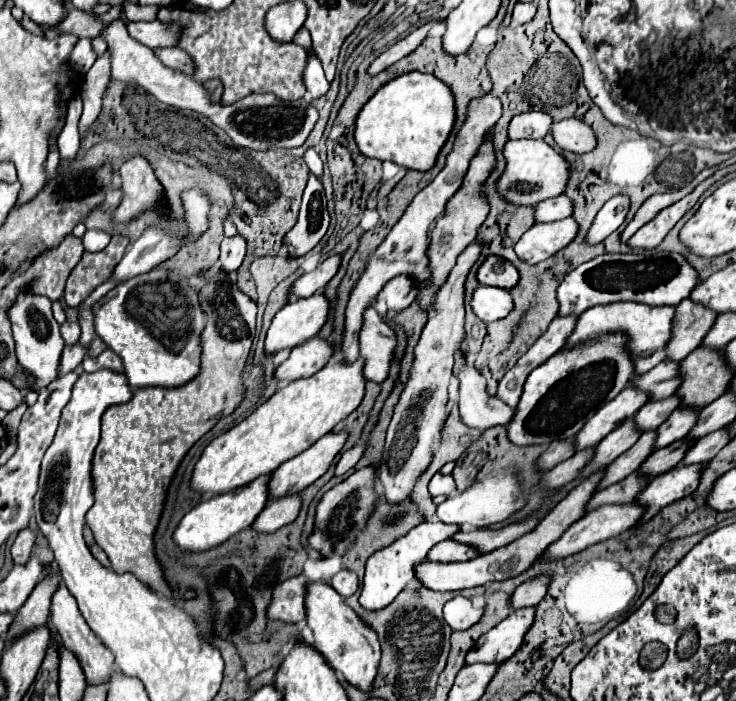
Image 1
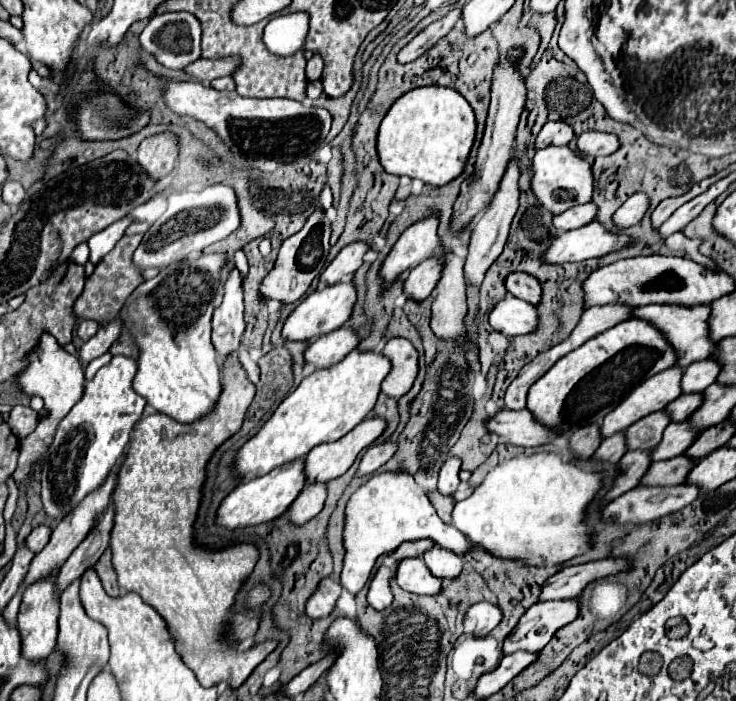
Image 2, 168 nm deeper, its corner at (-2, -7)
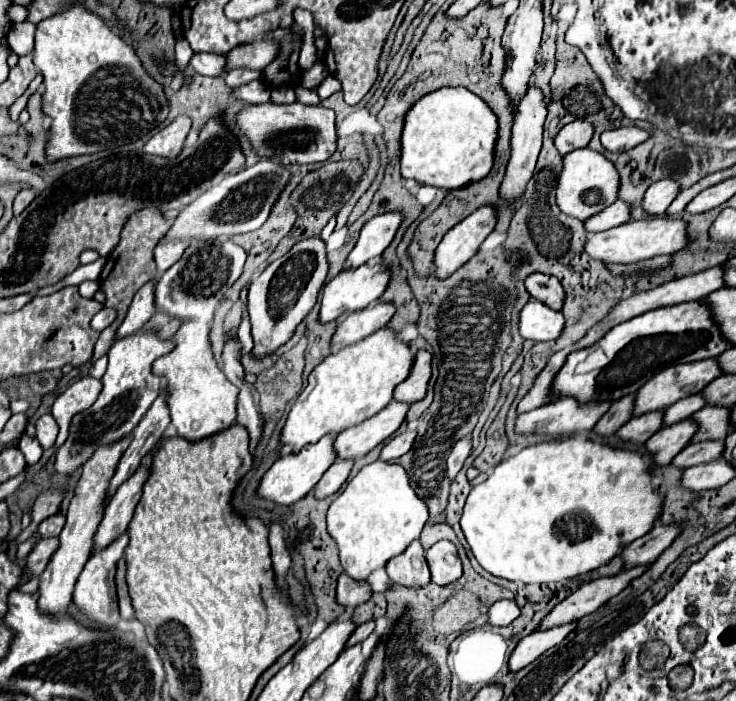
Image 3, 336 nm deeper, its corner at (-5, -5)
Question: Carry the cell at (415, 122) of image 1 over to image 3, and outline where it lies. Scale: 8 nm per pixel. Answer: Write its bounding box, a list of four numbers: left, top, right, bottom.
[401,87,497,189]

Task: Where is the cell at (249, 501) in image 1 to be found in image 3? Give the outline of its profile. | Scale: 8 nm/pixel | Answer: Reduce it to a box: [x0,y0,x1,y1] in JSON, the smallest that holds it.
[259,435,337,505]

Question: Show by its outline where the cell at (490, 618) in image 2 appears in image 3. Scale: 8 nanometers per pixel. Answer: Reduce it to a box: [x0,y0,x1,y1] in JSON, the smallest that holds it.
[489,601,521,625]

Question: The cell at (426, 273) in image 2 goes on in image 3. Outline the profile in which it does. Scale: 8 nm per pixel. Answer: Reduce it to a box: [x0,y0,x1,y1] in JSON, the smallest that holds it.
[435,205,497,277]

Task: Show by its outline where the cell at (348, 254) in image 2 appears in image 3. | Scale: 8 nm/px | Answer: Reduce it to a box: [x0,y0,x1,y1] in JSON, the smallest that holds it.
[347,211,403,267]

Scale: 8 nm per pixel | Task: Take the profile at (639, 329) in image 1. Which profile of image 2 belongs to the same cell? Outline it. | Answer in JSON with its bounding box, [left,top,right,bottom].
[632,305,714,369]

